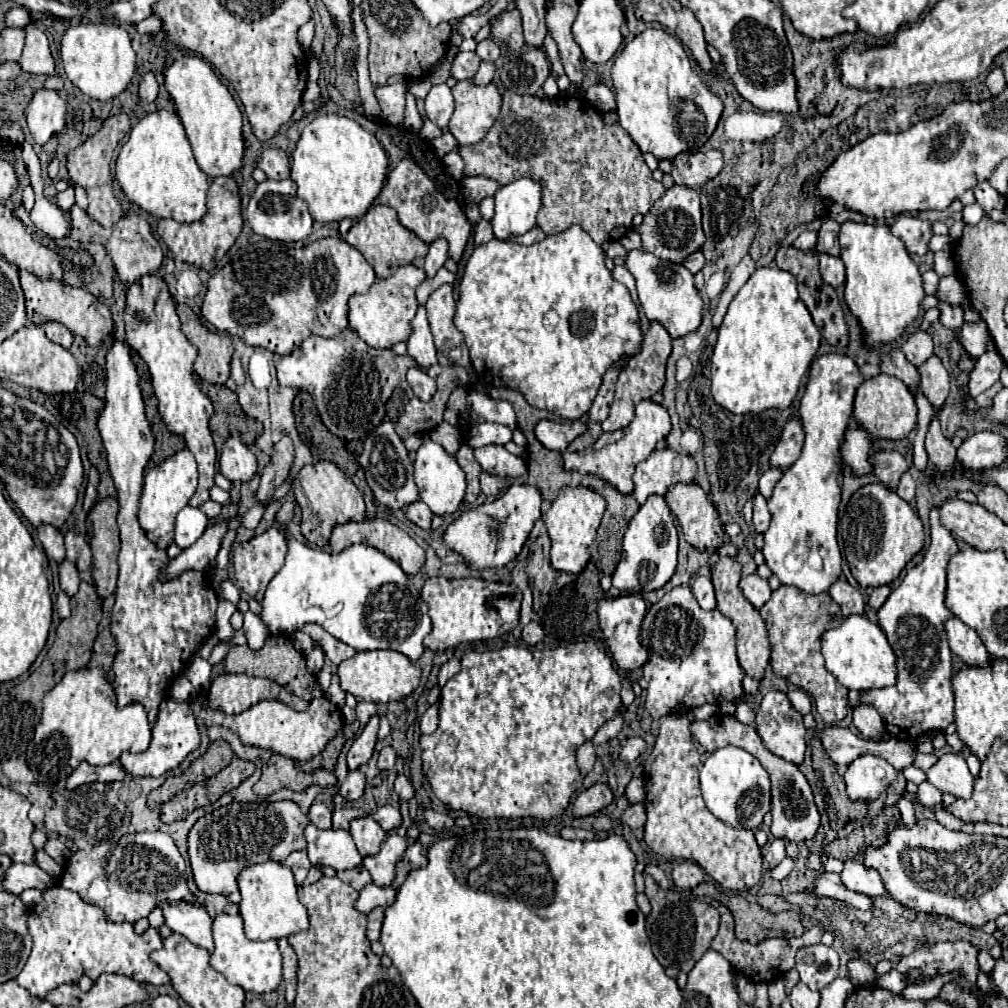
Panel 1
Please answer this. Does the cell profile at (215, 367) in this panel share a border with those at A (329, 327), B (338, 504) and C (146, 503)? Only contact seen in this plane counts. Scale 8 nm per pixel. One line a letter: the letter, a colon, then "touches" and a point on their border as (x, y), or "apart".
A: touches (215, 329)
B: apart
C: apart

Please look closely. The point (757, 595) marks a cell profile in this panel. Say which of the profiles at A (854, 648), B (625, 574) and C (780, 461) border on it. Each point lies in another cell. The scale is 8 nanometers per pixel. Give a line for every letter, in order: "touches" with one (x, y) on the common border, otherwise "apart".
A: apart
B: apart
C: apart

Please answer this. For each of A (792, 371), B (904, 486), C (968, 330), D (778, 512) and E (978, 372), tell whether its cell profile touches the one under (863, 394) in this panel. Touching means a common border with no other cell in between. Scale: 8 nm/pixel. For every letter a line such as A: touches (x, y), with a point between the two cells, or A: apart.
A: apart
B: apart
C: apart
D: touches (853, 401)
E: apart

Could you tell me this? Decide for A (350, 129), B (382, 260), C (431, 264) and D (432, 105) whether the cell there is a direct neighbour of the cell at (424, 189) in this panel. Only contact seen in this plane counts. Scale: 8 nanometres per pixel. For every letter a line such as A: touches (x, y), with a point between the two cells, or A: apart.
A: touches (383, 185)
B: touches (401, 223)
C: touches (443, 240)
D: apart

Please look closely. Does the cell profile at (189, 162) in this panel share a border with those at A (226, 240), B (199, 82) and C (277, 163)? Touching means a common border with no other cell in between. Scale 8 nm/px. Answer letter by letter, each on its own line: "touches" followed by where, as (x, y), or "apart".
A: touches (197, 219)
B: touches (190, 146)
C: apart

